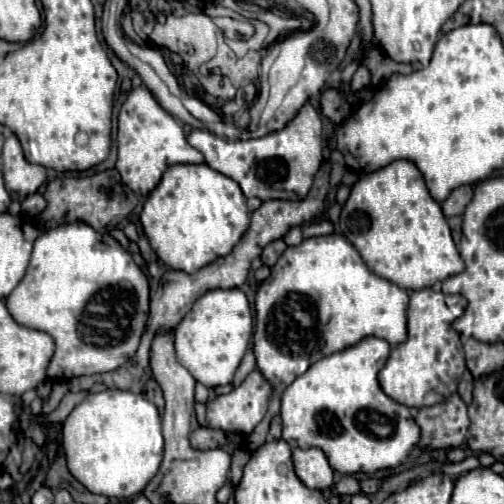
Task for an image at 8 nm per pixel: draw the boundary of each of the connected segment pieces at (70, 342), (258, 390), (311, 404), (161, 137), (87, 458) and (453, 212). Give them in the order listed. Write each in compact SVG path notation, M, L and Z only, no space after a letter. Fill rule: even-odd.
M70 222L40 234L34 242L26 276L6 298L14 320L26 328L42 330L56 342L56 352L48 366L50 380L70 380L74 376L110 372L126 364L138 348L148 320L148 276L134 264L132 256L108 234L100 234L88 224Z
M252 370L246 376L246 380L238 388L234 388L230 394L216 396L212 402L208 402L208 412L206 412L208 428L220 428L228 434L238 432L242 436L252 434L268 410L268 402L270 402L272 392L274 392L274 388L270 388L270 382L262 376L262 372Z
M368 336L342 352L334 352L314 362L302 376L298 376L298 380L294 380L294 384L290 384L290 388L286 388L286 392L282 392L282 438L294 448L316 446L324 450L324 454L330 458L332 468L340 470L342 474L374 474L380 470L398 468L418 446L420 428L410 408L388 398L378 384L376 376L386 364L388 356L390 344L386 340Z
M146 86L134 88L118 112L118 162L122 182L140 198L146 198L160 182L164 170L174 164L202 164L204 156L186 142L184 130L150 94Z
M116 388L90 394L70 412L62 424L62 434L68 470L92 494L110 498L140 494L162 462L160 414L142 394Z
M460 186L456 188L444 202L442 202L442 210L444 210L444 216L450 218L450 216L458 216L464 212L466 204L472 200L472 186Z

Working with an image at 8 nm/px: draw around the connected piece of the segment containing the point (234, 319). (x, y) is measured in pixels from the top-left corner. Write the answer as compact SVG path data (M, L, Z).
M240 288L210 290L202 294L192 310L174 328L174 346L180 364L206 388L230 384L252 338L252 310Z

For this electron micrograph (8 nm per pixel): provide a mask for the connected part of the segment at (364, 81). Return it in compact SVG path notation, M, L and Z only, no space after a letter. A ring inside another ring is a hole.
M358 66L356 74L352 76L350 88L356 92L356 90L360 90L360 88L368 86L368 84L370 84L370 72L368 72L368 68L366 68L366 66Z

